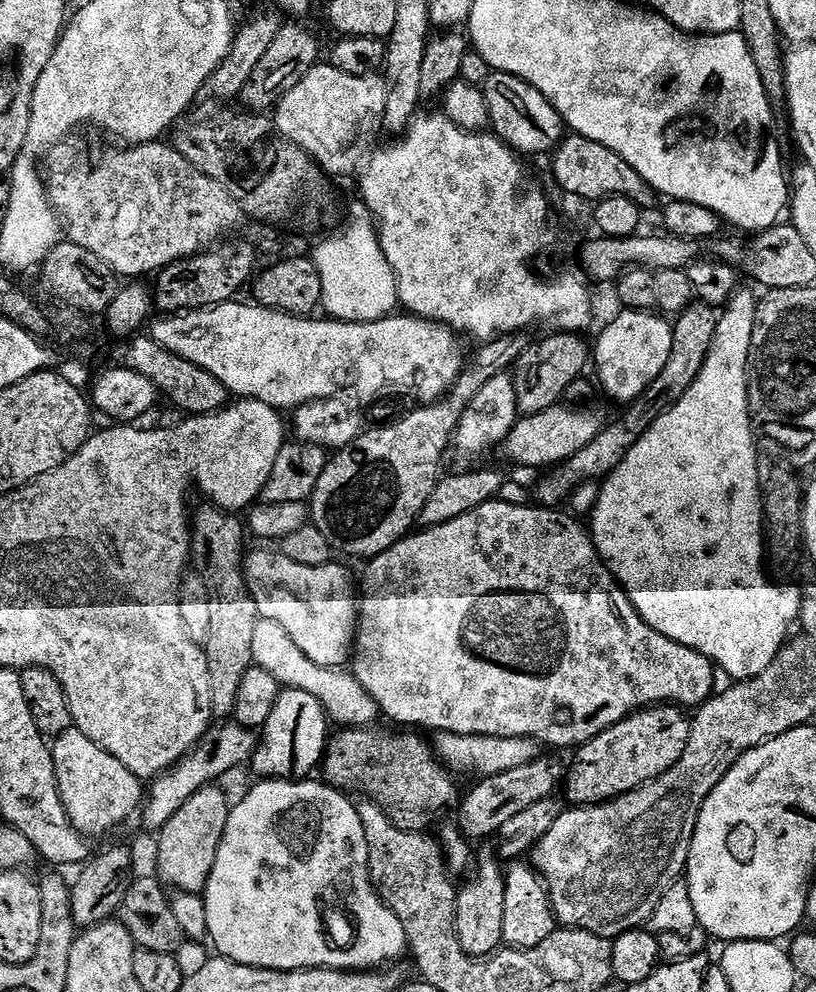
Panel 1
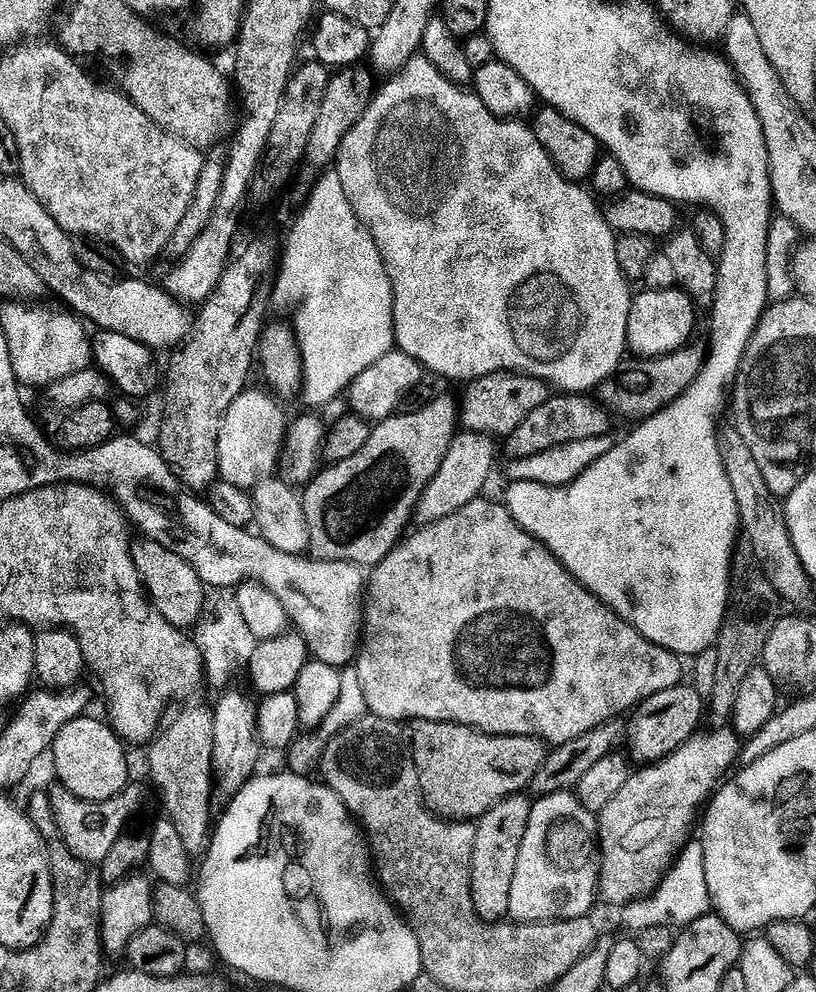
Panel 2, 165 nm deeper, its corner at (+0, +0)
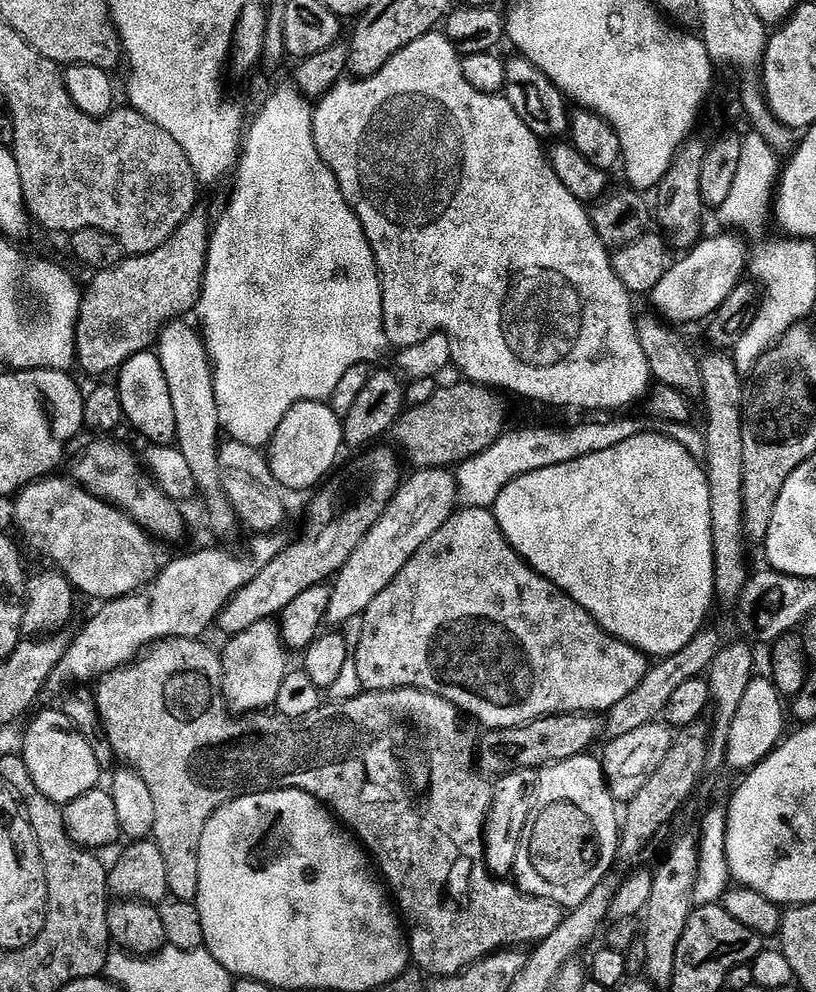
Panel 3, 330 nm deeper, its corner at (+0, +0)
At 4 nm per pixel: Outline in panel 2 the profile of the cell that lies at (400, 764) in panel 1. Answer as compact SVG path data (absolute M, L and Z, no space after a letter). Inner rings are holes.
M417 720L413 728L416 729L410 732L410 760L416 763L414 772L420 781L424 801L431 811L458 822L475 822L507 796L523 793L546 762L550 751L545 741L534 736L495 736L493 732L481 732L465 724Z

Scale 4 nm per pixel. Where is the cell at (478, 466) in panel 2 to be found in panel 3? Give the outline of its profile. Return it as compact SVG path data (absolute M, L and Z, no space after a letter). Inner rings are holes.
M421 468L401 483L396 497L378 518L376 525L358 542L358 550L340 568L331 585L330 606L326 613L329 625L340 626L347 620L363 617L364 612L394 582L398 570L449 520L458 508L456 477L446 468Z

